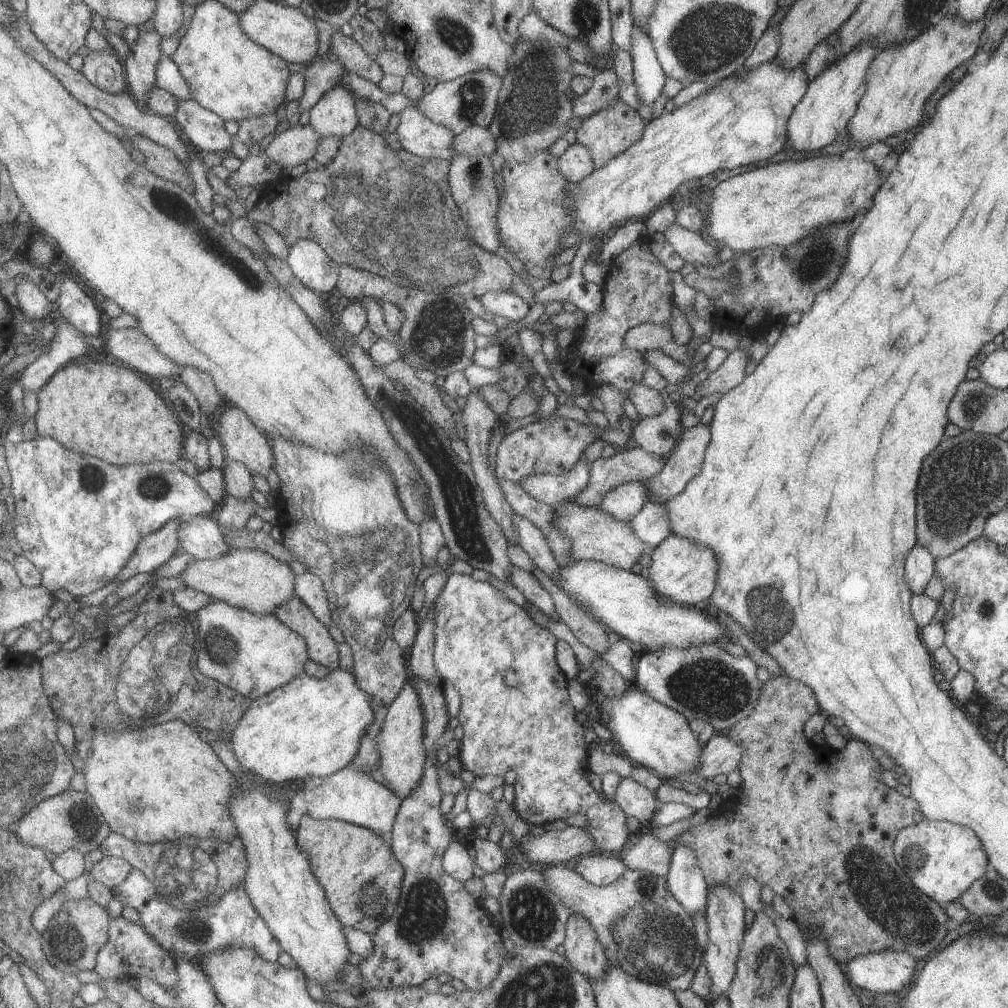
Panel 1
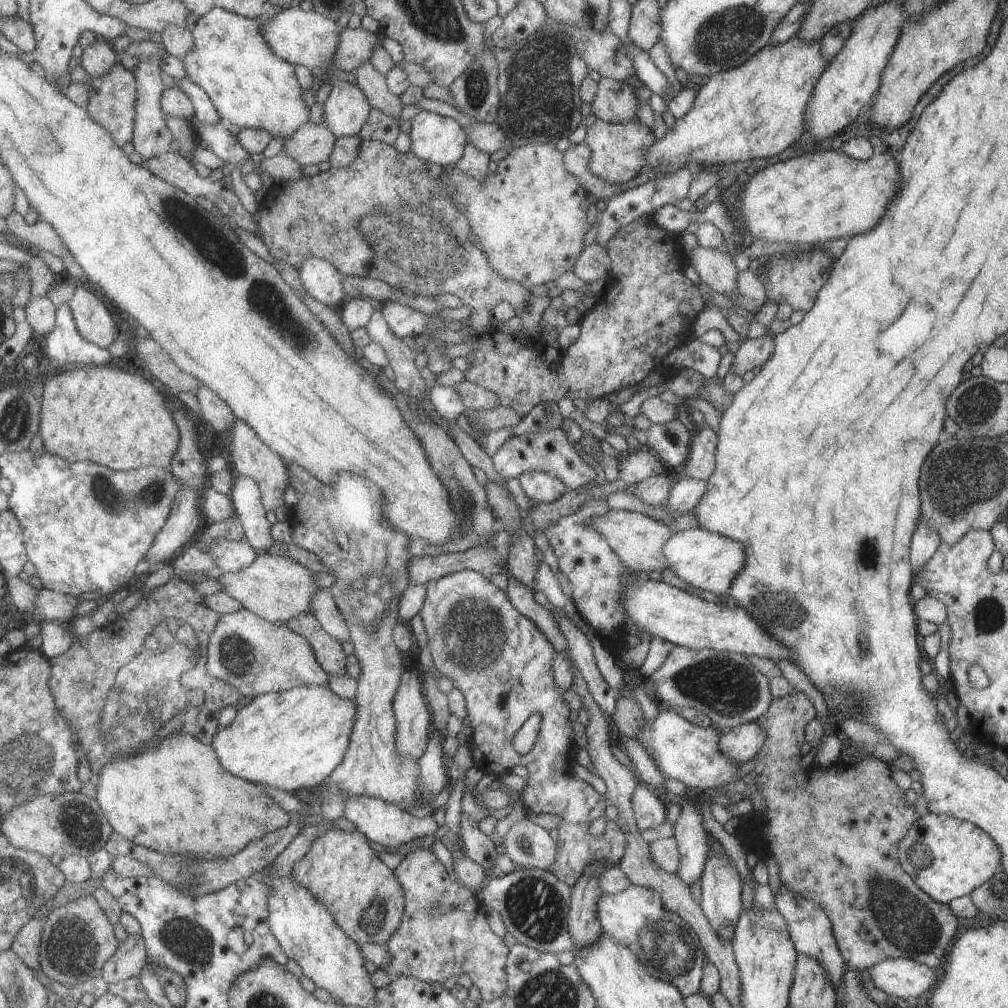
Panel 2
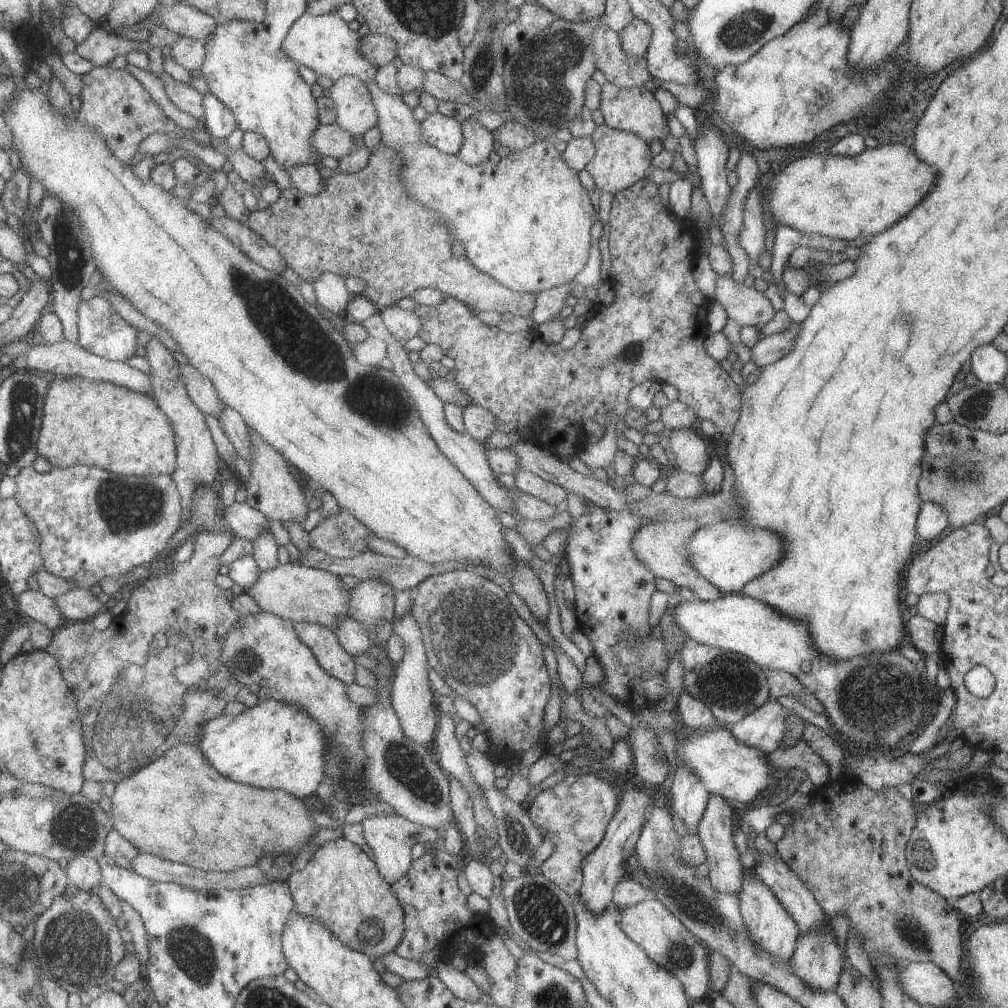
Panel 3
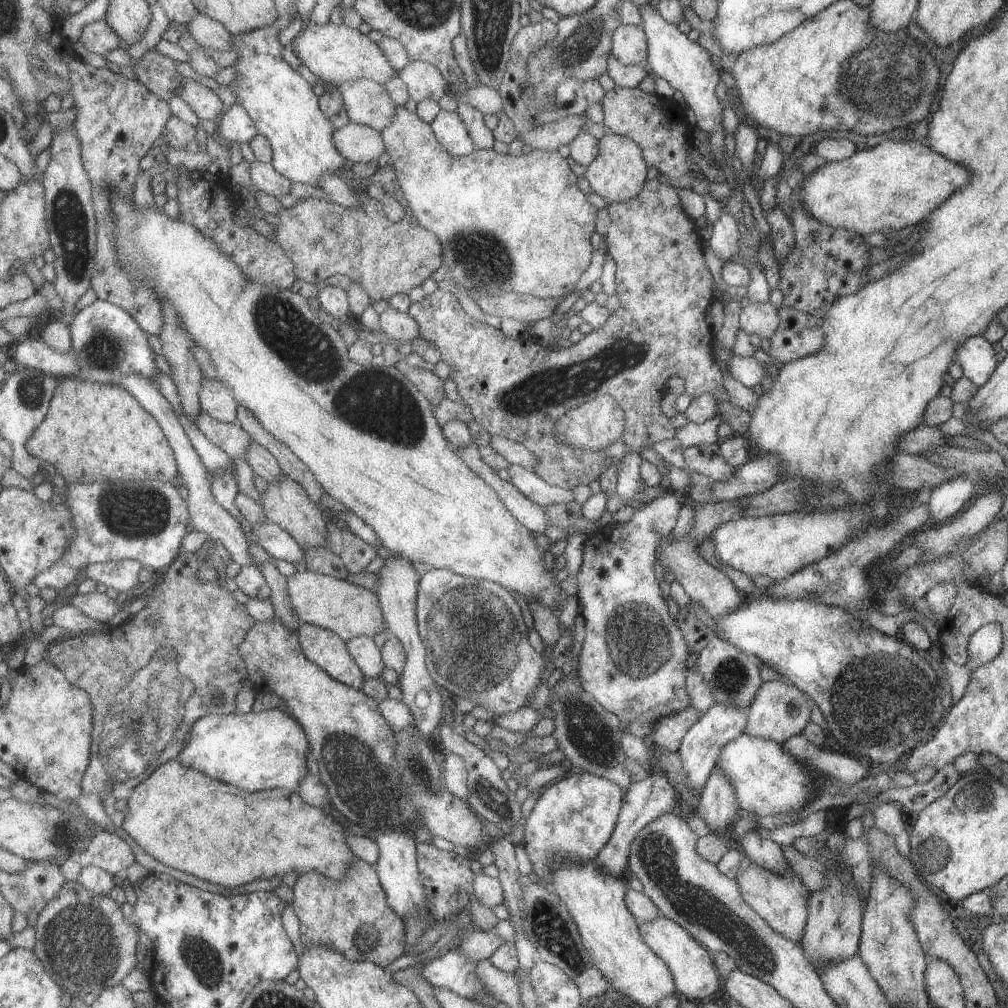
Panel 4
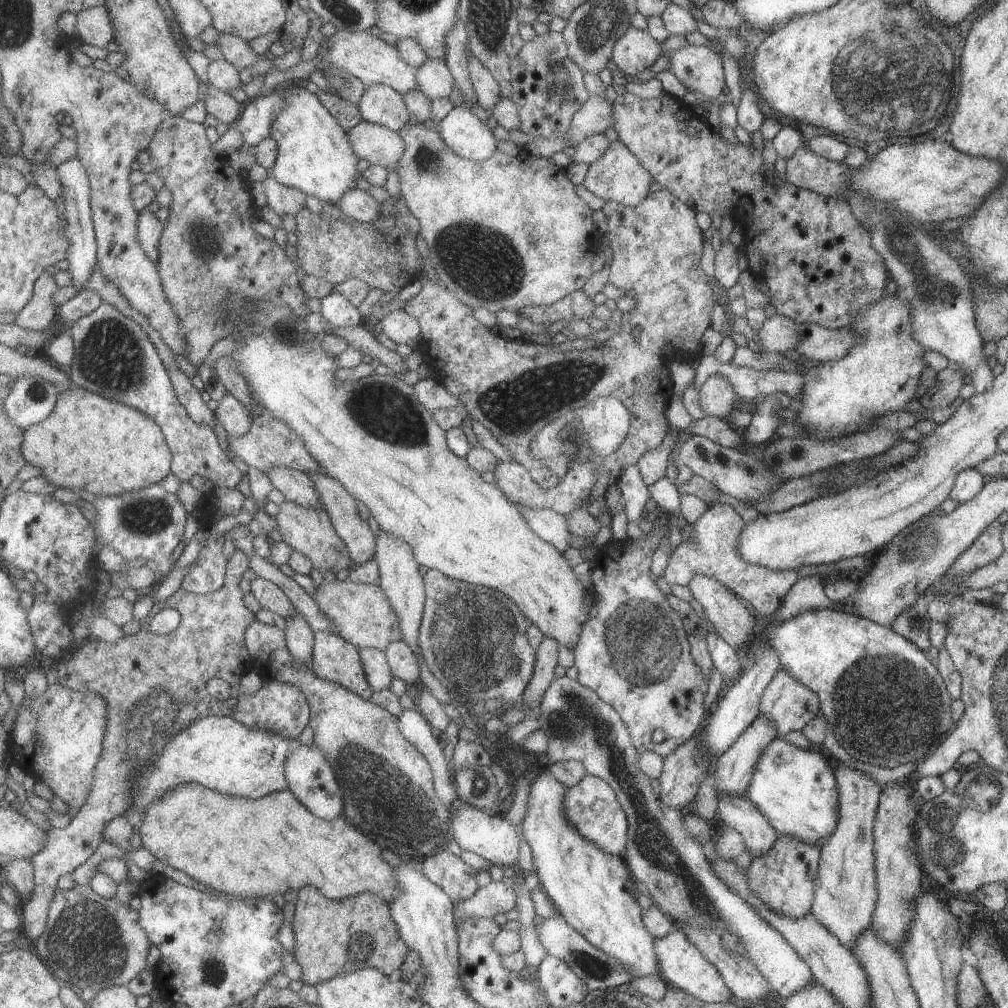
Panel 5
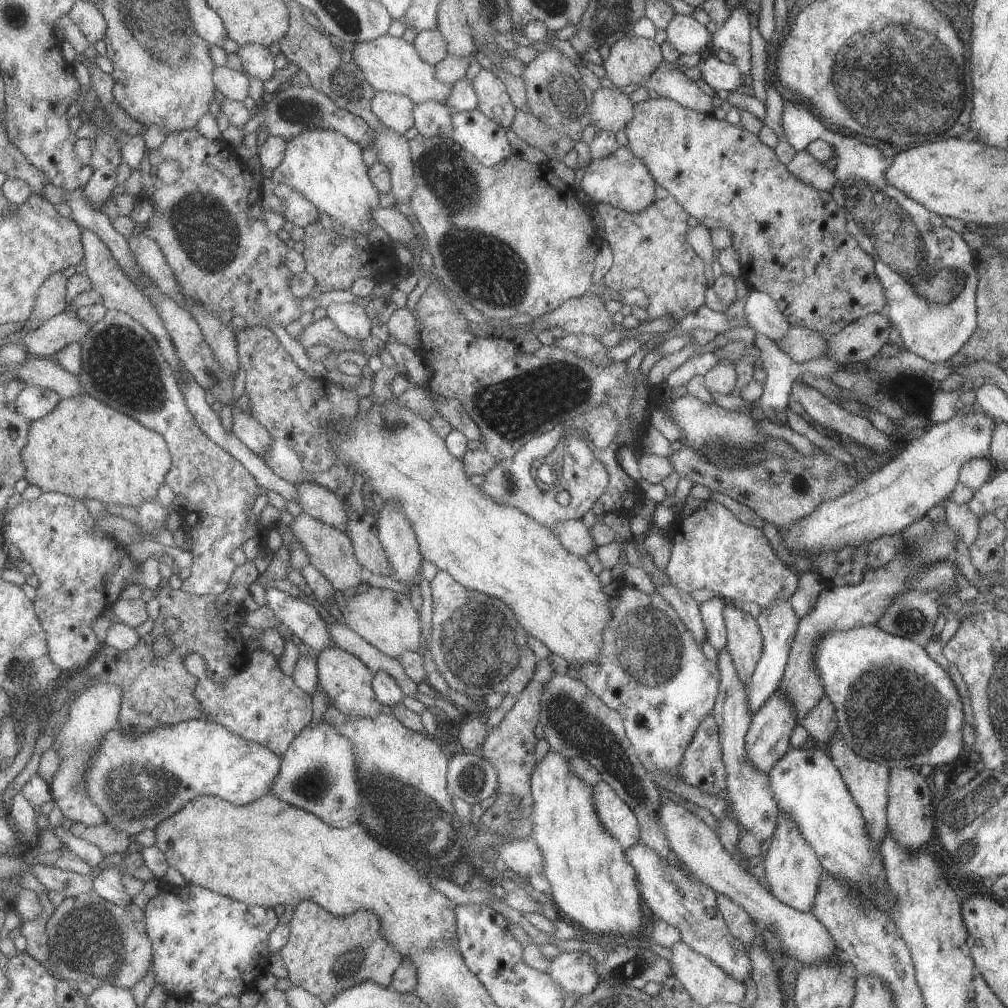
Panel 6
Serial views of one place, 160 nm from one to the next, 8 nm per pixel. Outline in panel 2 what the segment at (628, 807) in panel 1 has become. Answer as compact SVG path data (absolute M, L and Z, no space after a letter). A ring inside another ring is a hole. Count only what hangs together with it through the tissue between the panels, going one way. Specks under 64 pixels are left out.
M642 782L637 786L632 797L632 808L640 830L656 828L666 819L667 808L652 793L651 786L645 787Z

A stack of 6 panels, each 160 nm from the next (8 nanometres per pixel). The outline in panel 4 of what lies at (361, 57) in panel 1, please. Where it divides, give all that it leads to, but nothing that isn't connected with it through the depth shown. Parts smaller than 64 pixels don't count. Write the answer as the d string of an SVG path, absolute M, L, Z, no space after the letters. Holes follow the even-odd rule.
M397 105L392 124L380 130L384 142L385 152L389 154L391 166L396 170L397 184L404 192L408 200L409 208L416 216L416 221L426 228L432 230L444 248L444 264L448 267L449 278L454 280L460 290L478 290L482 294L500 294L500 292L512 292L520 295L533 295L534 297L547 300L548 298L566 298L572 293L576 282L591 264L594 248L591 244L592 235L595 232L597 209L592 206L588 196L578 187L578 178L570 168L569 160L562 158L557 150L532 149L528 154L512 156L512 154L497 154L493 149L474 150L472 154L464 157L454 157L438 143L430 124L422 121L418 114L407 110L405 106Z

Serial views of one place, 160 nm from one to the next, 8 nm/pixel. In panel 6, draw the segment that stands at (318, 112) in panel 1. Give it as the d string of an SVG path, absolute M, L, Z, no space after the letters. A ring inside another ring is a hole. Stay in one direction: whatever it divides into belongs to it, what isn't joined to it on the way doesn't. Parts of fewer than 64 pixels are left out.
M376 91L371 109L390 130L403 135L415 126L412 116L414 105L406 95Z

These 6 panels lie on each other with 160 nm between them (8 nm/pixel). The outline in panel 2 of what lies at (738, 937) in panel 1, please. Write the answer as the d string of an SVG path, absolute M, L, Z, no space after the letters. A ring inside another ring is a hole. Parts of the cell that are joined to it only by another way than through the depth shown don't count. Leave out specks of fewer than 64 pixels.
M712 835L712 839L707 850L705 867L701 876L702 900L699 904L703 913L710 921L711 927L717 932L719 937L732 941L735 935L736 921L742 911L742 887L743 878L740 876L736 865L728 856L724 845Z

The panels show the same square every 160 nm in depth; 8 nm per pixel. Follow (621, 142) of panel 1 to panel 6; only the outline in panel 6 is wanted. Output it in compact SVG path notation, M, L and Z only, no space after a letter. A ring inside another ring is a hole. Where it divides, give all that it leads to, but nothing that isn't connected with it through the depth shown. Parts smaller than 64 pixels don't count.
M628 146L619 147L607 157L594 159L586 168L580 185L581 194L594 203L606 203L627 213L645 211L656 200L656 181L641 158Z

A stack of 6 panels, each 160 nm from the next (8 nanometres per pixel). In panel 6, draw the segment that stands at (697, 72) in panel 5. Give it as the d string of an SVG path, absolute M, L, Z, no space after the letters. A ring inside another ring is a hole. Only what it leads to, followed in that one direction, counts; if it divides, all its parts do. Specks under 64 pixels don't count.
M711 50L702 57L699 64L704 79L716 92L719 90L736 91L744 85L741 70L735 64L722 62Z

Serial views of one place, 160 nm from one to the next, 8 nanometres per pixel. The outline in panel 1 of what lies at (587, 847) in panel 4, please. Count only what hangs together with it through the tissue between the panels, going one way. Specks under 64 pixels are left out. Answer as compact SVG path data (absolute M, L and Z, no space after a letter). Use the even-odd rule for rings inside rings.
M452 573L444 584L441 593L435 599L433 609L433 617L435 618L435 645L433 654L435 667L442 681L448 681L450 684L453 684L460 693L460 696L462 696L461 711L457 718L465 730L464 736L460 740L458 756L463 764L463 768L480 777L488 774L492 774L492 776L504 776L506 772L510 770L514 771L517 774L516 782L513 784L515 788L514 808L522 820L530 826L542 826L546 824L546 822L564 820L575 814L585 814L589 821L586 830L588 830L589 835L595 840L595 852L608 855L618 853L622 850L626 841L632 840L629 838L629 832L626 826L628 816L620 806L618 806L618 803L602 798L602 796L600 796L600 794L590 785L590 782L588 782L588 775L591 770L588 767L587 743L584 741L585 727L575 719L576 710L572 706L572 702L570 702L568 680L557 663L557 639L554 634L550 633L549 630L542 626L535 624L524 608L516 605L503 591L493 587L488 581L482 582L475 580L472 575ZM509 670L515 670L519 675L519 683L515 687L509 687L504 684L504 675Z

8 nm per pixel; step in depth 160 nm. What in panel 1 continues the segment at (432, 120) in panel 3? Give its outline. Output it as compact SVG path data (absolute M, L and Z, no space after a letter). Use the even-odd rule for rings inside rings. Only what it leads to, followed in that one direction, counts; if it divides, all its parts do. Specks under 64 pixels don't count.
M407 107L397 115L400 125L396 132L402 149L425 159L448 161L456 156L453 147L456 135L445 124L431 121L416 107Z

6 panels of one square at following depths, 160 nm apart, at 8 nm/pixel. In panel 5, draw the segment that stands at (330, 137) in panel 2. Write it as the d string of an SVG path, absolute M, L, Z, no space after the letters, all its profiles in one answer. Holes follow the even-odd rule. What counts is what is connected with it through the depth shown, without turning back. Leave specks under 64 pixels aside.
M362 120L348 131L347 135L360 159L397 172L399 160L405 149L405 142L397 132L387 126Z

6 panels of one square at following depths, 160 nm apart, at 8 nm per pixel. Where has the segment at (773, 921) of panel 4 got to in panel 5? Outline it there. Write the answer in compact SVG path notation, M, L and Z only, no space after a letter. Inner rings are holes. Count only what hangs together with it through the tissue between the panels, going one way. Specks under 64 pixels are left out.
M780 835L767 853L752 856L751 865L747 870L750 888L776 913L792 918L806 916L811 912L814 902L820 859L821 850L818 847L796 837L787 839Z

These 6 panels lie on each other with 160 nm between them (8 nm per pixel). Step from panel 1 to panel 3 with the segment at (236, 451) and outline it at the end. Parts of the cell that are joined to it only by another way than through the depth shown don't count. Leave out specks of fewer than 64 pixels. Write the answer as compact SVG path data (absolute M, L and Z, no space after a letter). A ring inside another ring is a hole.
M249 428L251 443L253 444L253 462L250 479L243 480L247 489L245 500L252 508L265 514L270 520L282 522L298 522L300 525L307 519L308 501L305 497L306 489L295 479L289 469L287 460L273 446L270 446L256 431Z

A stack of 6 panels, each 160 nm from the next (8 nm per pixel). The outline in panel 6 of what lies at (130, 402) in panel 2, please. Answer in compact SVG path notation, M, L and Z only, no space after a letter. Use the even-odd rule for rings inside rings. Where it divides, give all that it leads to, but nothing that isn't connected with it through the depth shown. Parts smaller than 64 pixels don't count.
M82 392L75 397L69 399L60 399L60 402L53 408L53 411L38 420L31 422L30 438L26 448L22 452L23 461L26 466L26 480L30 485L36 484L43 492L50 491L53 493L62 493L76 497L84 501L86 498L93 498L94 500L100 500L105 505L119 504L122 506L134 506L138 508L143 502L156 500L157 492L160 487L165 484L165 476L168 474L170 467L172 466L171 454L165 438L156 431L150 430L145 426L142 426L137 420L132 420L128 415L122 414L117 410L112 410L110 406L92 398L86 392Z

